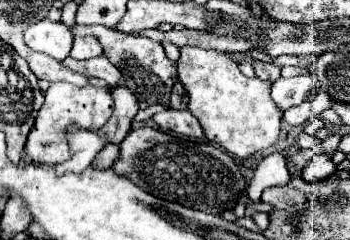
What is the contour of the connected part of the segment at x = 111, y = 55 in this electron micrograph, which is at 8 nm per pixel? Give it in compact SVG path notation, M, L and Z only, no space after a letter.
M76 23L74 27L68 27L68 29L72 31L72 35L78 35L78 37L92 35L100 41L100 45L104 49L104 57L108 57L110 63L122 71L126 87L138 97L138 101L146 101L148 105L170 101L170 91L172 91L172 85L176 83L176 63L168 61L160 43L154 43L146 37L126 35L126 33L108 29L104 25L80 25L80 23Z

